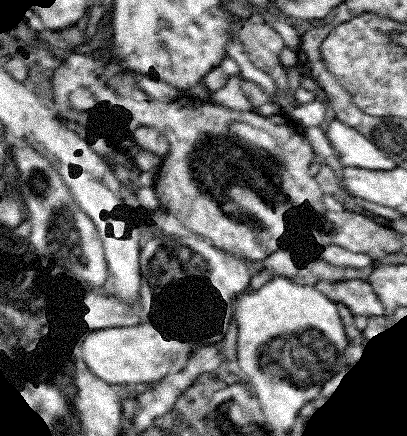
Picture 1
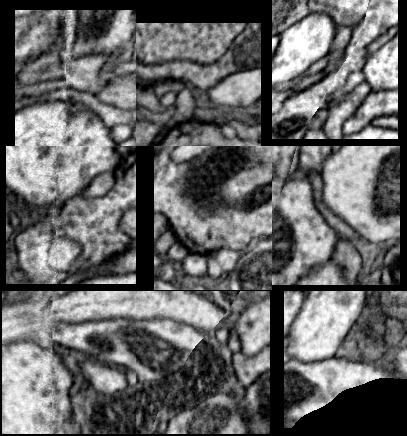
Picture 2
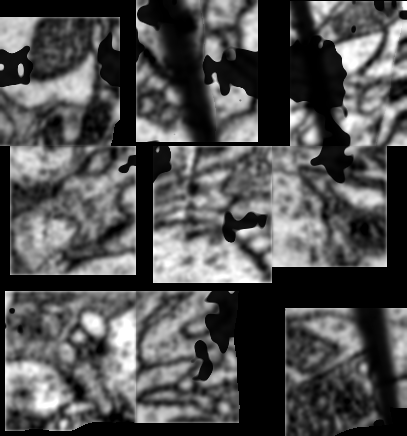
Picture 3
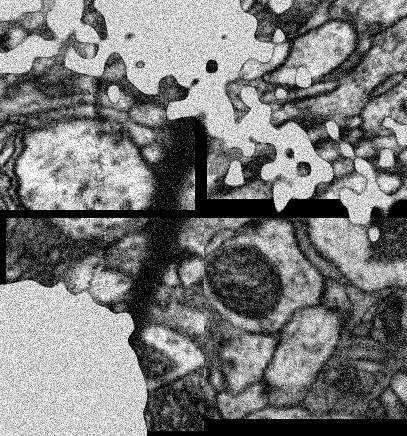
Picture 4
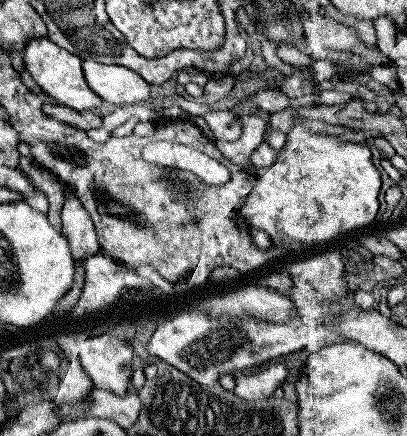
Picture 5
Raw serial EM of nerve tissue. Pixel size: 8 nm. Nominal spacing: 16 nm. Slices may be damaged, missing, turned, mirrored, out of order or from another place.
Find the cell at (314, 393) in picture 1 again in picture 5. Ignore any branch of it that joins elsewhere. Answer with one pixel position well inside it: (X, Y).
(12, 266)

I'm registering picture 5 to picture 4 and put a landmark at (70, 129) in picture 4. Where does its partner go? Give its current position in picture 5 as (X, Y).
(324, 144)

